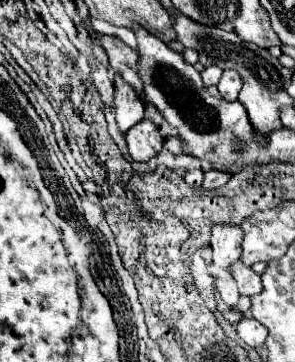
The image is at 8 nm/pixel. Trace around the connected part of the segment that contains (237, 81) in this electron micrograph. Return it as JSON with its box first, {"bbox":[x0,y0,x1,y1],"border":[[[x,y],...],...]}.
{"bbox":[217,70,243,100],"border":[[[223,70],[223,76],[221,76],[217,88],[225,100],[237,100],[241,86],[243,86],[243,80],[235,70]]]}

